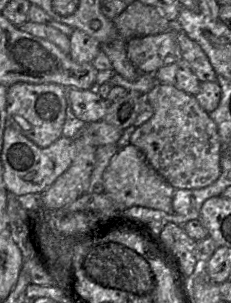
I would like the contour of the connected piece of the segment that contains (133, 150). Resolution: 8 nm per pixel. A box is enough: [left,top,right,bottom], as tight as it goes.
[103,145,176,213]

